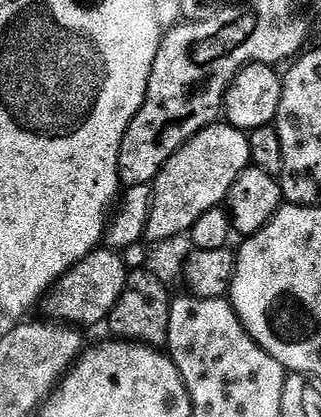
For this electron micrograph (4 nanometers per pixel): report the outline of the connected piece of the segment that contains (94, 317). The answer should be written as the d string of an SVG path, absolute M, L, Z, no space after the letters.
M101 246L86 258L79 260L61 280L52 285L52 290L46 297L49 312L47 315L53 321L73 326L103 325L128 284L130 268L129 265L124 265L120 256L123 255L119 251Z

